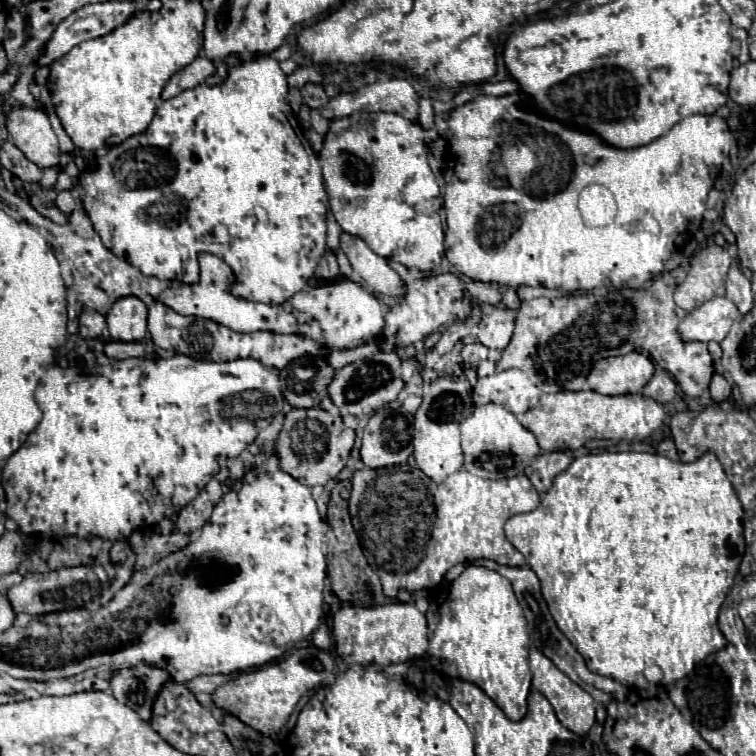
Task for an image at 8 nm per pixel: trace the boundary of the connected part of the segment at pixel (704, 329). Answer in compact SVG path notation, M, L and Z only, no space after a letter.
M726 296L698 304L678 326L682 342L720 342L736 322L736 306Z

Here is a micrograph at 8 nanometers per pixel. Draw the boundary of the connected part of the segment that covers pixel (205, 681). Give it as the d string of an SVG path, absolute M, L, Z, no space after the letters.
M216 674L216 676L200 676L200 678L194 678L188 688L192 690L192 694L196 696L196 700L202 704L202 706L210 706L212 704L212 696L214 692L218 690L218 686L222 686L224 682L232 680L232 676L228 674Z

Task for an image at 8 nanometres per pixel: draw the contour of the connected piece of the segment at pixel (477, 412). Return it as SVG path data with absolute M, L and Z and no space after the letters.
M484 404L476 406L474 412L460 422L462 452L464 452L464 470L482 476L482 478L510 478L524 474L534 456L538 454L536 436L520 424L520 420L508 412L502 404Z

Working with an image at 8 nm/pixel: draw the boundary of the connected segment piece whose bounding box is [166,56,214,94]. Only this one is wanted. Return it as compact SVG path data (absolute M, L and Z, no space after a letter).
M198 56L190 66L186 66L180 74L174 76L174 80L170 80L170 84L166 86L166 94L176 94L180 90L192 88L202 84L210 74L214 72L214 64L210 56Z

